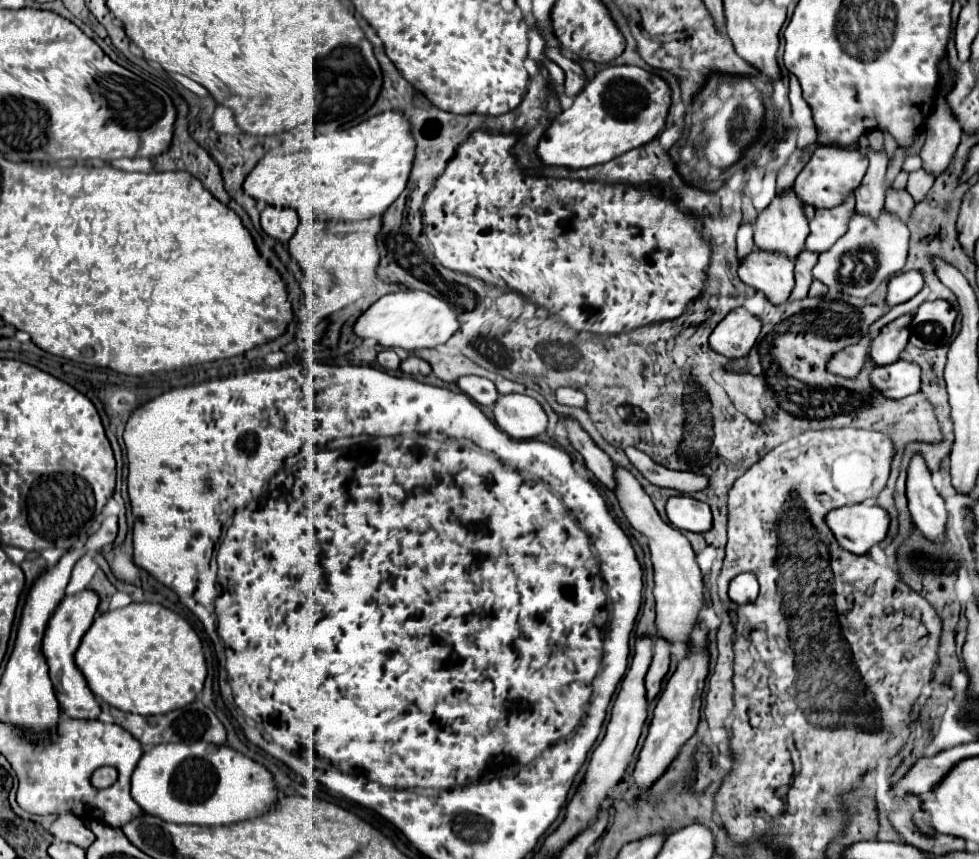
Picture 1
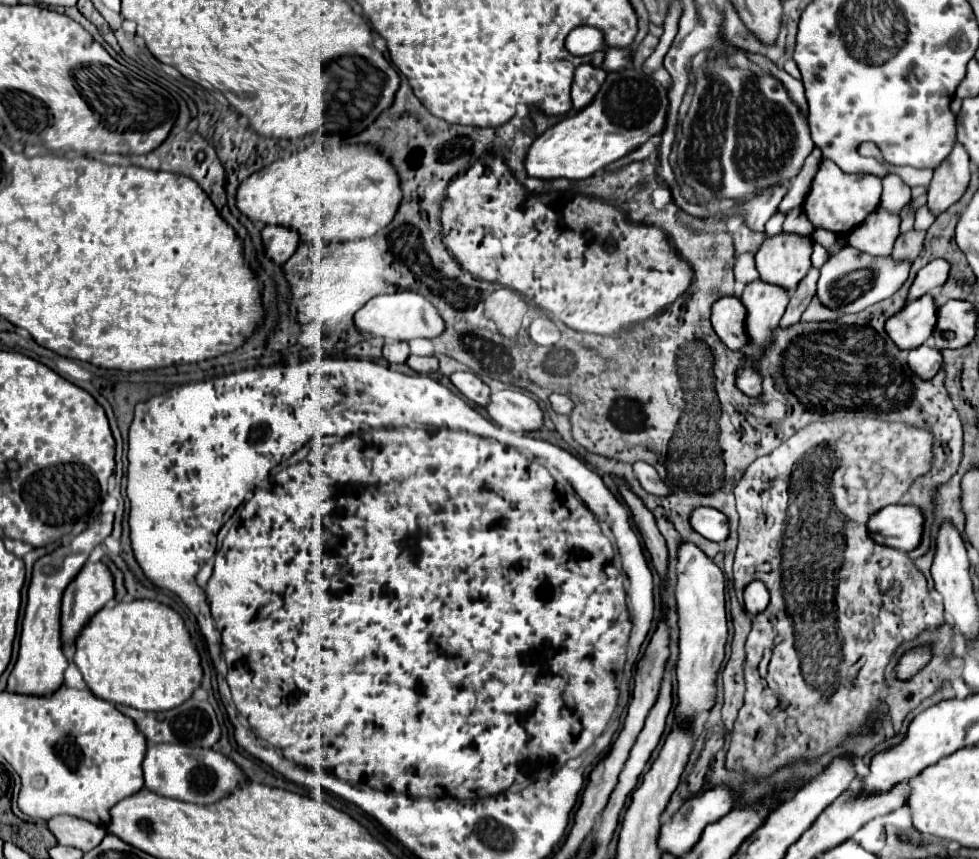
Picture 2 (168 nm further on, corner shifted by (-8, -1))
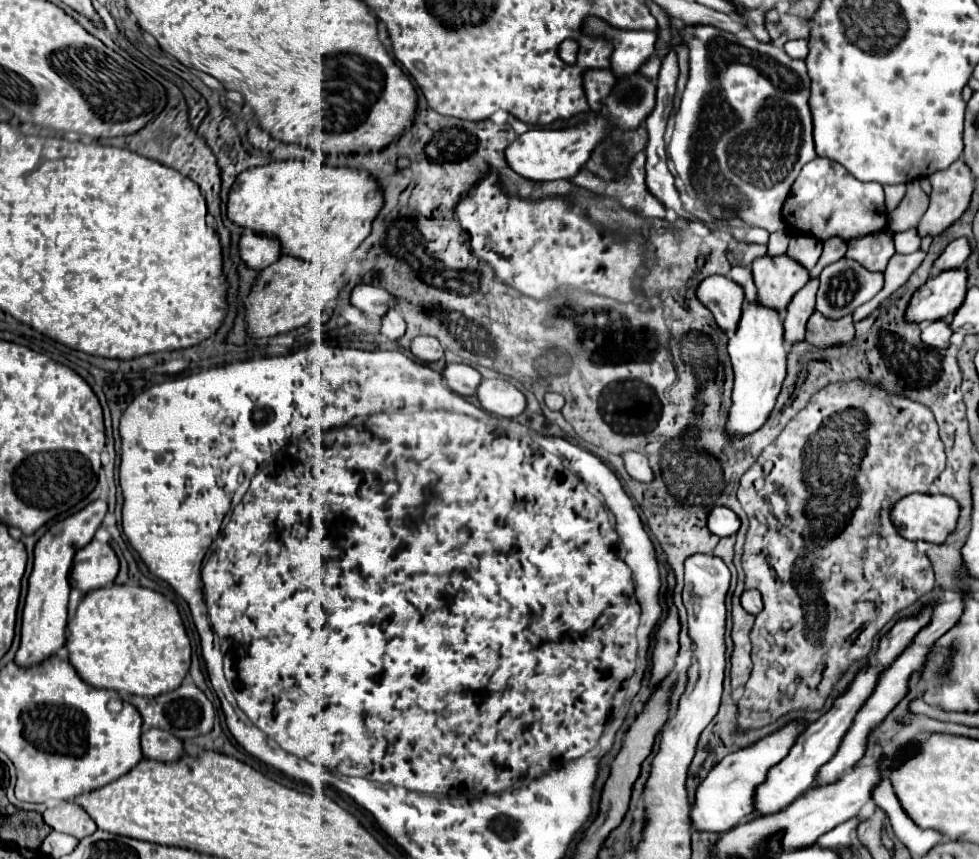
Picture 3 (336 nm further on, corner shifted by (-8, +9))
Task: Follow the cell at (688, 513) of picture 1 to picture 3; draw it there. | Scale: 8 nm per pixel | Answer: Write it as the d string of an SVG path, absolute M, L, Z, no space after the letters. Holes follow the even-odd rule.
M714 507L708 515L708 529L718 537L730 537L738 531L740 519L728 507Z

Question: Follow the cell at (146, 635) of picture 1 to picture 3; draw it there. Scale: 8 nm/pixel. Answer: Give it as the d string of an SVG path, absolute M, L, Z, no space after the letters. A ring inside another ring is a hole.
M108 585L86 593L78 605L74 619L68 621L66 647L70 651L70 663L92 687L126 691L142 697L164 695L180 687L192 663L190 639L176 605L152 589L132 585Z

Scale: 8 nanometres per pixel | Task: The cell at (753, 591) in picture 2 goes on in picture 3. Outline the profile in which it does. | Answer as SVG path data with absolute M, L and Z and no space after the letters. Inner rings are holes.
M746 589L746 591L742 593L742 607L744 607L746 611L750 611L752 615L760 613L760 611L762 611L762 595L760 595L760 591L756 591L756 589Z

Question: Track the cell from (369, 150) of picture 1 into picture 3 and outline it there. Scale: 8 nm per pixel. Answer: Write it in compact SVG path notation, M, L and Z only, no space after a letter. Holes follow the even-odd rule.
M276 161L264 167L252 167L242 171L232 185L228 197L228 217L248 227L256 233L272 235L282 243L284 255L296 255L304 261L316 261L326 255L344 255L354 251L366 237L372 227L372 219L376 219L376 211L384 205L384 195L380 195L380 187L376 187L376 179L368 175L364 169L352 167L330 167L326 163L318 165L314 161Z

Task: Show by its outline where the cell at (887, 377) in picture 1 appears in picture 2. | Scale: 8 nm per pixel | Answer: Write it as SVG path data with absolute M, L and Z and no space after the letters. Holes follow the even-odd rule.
M920 345L908 353L908 365L912 365L912 371L920 373L924 379L934 377L942 367L942 353L934 347Z

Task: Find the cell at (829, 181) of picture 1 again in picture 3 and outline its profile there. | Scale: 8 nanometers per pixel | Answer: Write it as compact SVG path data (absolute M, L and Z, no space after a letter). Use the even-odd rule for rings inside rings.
M816 157L802 167L798 179L792 185L790 197L786 199L782 215L792 231L808 233L822 241L834 235L850 241L886 227L884 191L880 183L858 181L854 175L848 175L840 163Z

